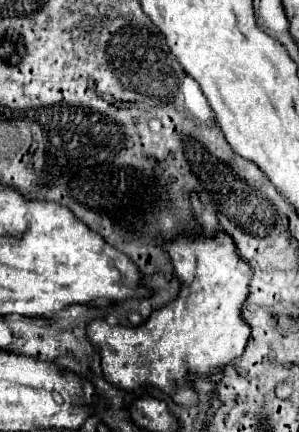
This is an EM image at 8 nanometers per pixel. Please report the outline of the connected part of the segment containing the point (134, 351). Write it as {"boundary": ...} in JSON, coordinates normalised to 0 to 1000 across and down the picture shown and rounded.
{"boundary":[[[656,454],[649,481],[662,509],[676,509],[676,546],[602,546],[555,565],[555,583],[609,648],[595,690],[508,722],[495,745],[468,755],[368,755],[348,736],[321,736],[294,750],[294,782],[334,810],[341,856],[361,884],[421,903],[448,903],[468,889],[515,889],[575,912],[575,921],[609,940],[662,935],[662,912],[615,880],[622,866],[702,866],[729,880],[736,852],[809,824],[836,782],[836,759],[803,731],[829,676],[836,616],[816,602],[796,602],[769,546],[722,537],[729,505],[716,481],[676,477]]]}

